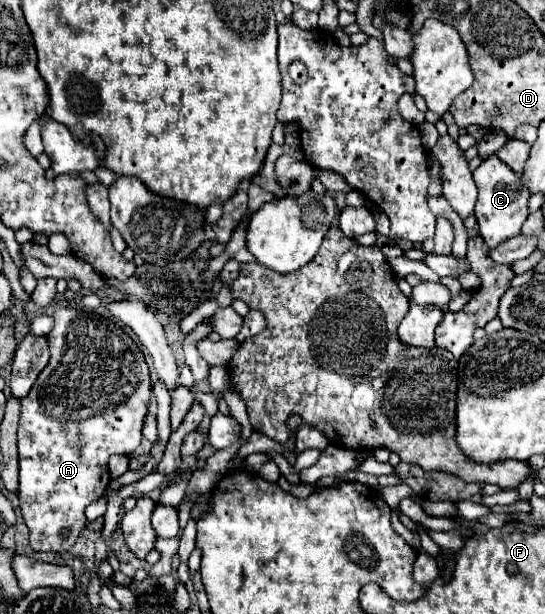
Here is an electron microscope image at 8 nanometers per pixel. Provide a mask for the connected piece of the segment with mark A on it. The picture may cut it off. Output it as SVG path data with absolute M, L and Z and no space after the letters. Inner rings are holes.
M56 308L54 328L46 336L50 346L50 362L40 372L30 394L22 398L18 424L20 454L20 488L18 500L24 522L30 528L32 550L70 550L82 528L86 526L84 510L90 502L104 496L110 484L108 458L112 454L130 456L142 440L142 426L152 398L148 364L136 342L112 320L76 308ZM68 532L68 538L62 536Z

